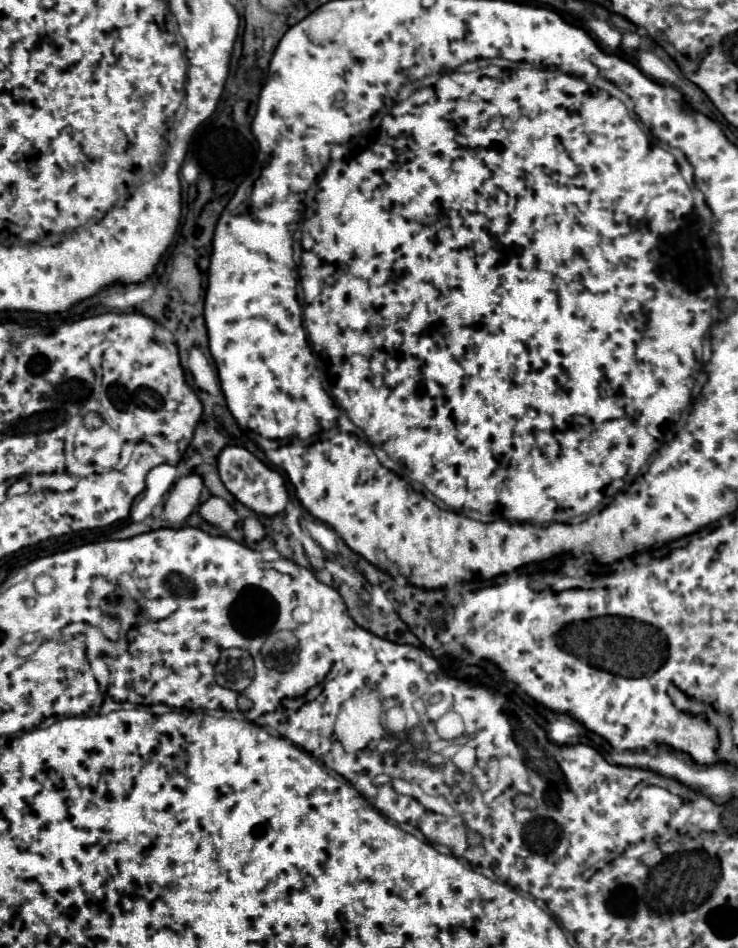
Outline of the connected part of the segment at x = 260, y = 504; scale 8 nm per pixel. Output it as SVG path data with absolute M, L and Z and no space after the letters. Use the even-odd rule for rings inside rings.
M224 446L218 454L218 472L224 482L224 486L236 496L238 502L248 506L250 510L264 514L264 516L276 516L282 512L288 504L288 492L284 486L284 478L264 466L254 454L250 454L246 448L240 446Z

